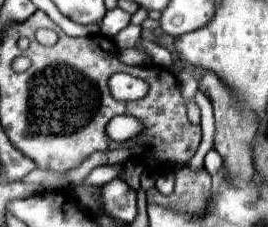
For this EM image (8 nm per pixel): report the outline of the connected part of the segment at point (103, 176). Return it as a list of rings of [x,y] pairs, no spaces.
[[[119,164],[113,166],[99,166],[94,168],[84,180],[85,185],[103,186],[114,178],[118,177]]]

